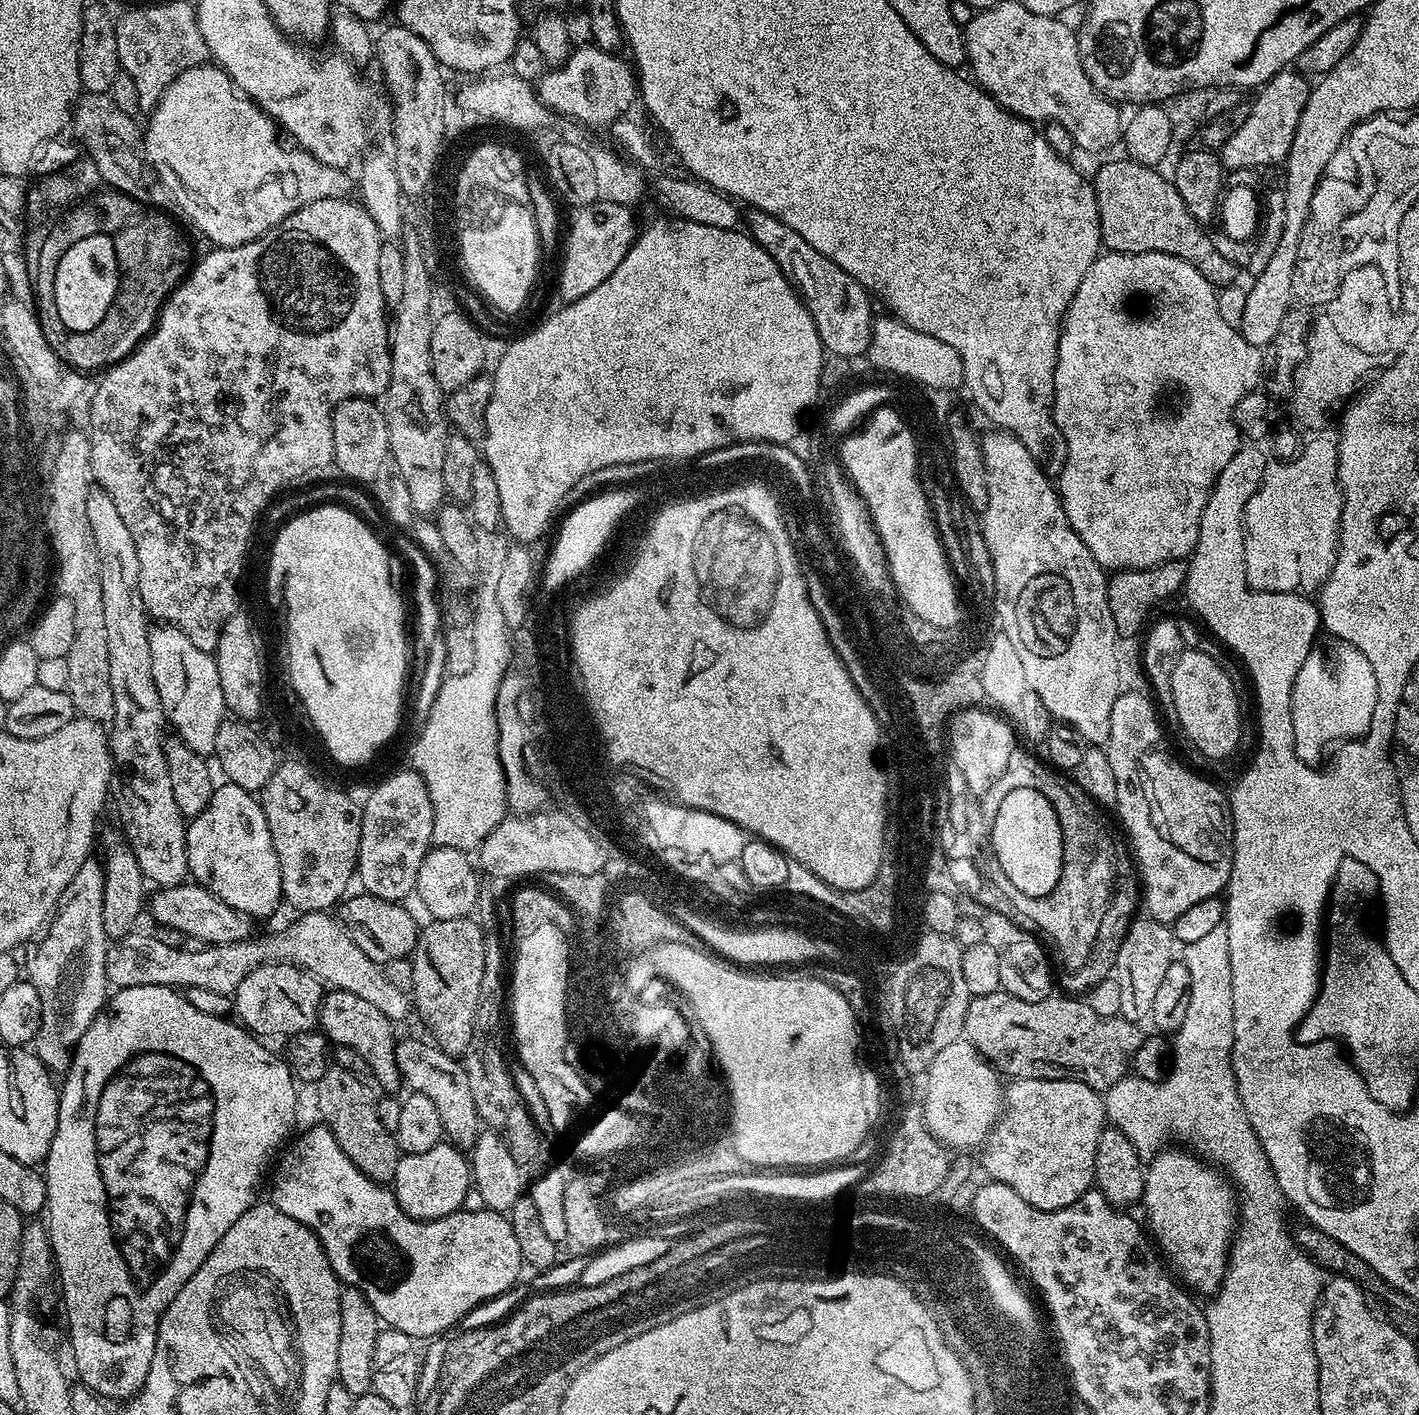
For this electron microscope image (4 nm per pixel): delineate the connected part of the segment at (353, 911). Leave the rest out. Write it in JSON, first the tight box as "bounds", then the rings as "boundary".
{"bounds":[338,895,418,966],"boundary":[[[349,895],[338,908],[338,919],[358,946],[358,950],[362,950],[362,954],[366,954],[381,966],[392,959],[411,957],[416,951],[418,923],[416,924],[415,918],[404,909],[405,905],[395,900],[383,900],[377,896],[359,895]]]}

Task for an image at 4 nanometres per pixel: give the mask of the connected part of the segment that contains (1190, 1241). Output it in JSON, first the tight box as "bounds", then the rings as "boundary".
{"bounds":[1142,1150,1238,1298],"boundary":[[[1161,1150],[1155,1153],[1144,1174],[1142,1209],[1144,1208],[1145,1214],[1148,1215],[1146,1228],[1154,1237],[1159,1251],[1163,1253],[1166,1260],[1168,1255],[1167,1263],[1169,1265],[1172,1263],[1180,1271],[1179,1279],[1193,1293],[1201,1292],[1204,1298],[1208,1298],[1219,1290],[1220,1284],[1224,1281],[1224,1271],[1228,1268],[1228,1253],[1238,1223],[1238,1197],[1231,1183],[1211,1163],[1205,1162],[1199,1155],[1188,1150],[1168,1151],[1172,1150]]]}

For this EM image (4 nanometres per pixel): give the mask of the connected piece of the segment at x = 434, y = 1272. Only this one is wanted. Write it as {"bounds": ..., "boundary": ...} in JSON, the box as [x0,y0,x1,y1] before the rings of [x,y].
{"bounds":[271,1122,520,1338],"boundary":[[[317,1122],[313,1128],[308,1128],[296,1141],[293,1139],[287,1145],[288,1153],[284,1157],[279,1157],[280,1165],[271,1173],[272,1176],[272,1197],[271,1203],[282,1214],[286,1214],[290,1218],[294,1218],[298,1222],[302,1222],[313,1234],[320,1239],[320,1244],[324,1248],[326,1258],[330,1262],[330,1266],[334,1270],[336,1279],[341,1285],[359,1288],[363,1292],[364,1297],[370,1302],[370,1306],[374,1306],[377,1316],[387,1327],[402,1330],[402,1334],[410,1334],[413,1338],[421,1338],[420,1336],[428,1336],[427,1338],[436,1338],[447,1328],[452,1328],[455,1324],[459,1325],[463,1321],[464,1316],[472,1308],[477,1308],[485,1302],[495,1301],[497,1296],[508,1291],[513,1287],[519,1278],[520,1251],[518,1250],[518,1241],[514,1239],[514,1230],[510,1226],[507,1215],[485,1210],[482,1212],[466,1212],[459,1211],[449,1216],[443,1216],[437,1220],[414,1220],[402,1210],[402,1206],[396,1201],[396,1193],[391,1187],[383,1184],[376,1184],[370,1178],[366,1178],[366,1174],[362,1174],[358,1170],[358,1166],[354,1166],[354,1162],[350,1162],[350,1158],[346,1158],[346,1154],[342,1154],[342,1146],[338,1146],[338,1142],[334,1138],[334,1134],[329,1130],[328,1125],[323,1122]]]}

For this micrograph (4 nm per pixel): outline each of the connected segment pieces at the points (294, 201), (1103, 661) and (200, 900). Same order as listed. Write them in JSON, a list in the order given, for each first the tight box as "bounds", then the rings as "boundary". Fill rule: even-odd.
[{"bounds":[143,62,354,248],"boundary":[[[209,62],[207,64],[200,64],[197,68],[186,70],[182,74],[178,74],[178,78],[174,78],[174,82],[170,82],[170,86],[160,96],[160,101],[156,107],[152,109],[148,122],[148,128],[143,131],[144,153],[147,161],[151,164],[155,160],[160,159],[160,165],[166,165],[172,168],[173,172],[177,172],[182,181],[182,188],[185,193],[187,205],[192,211],[193,217],[199,221],[200,229],[199,235],[209,240],[209,245],[217,248],[233,248],[234,246],[242,246],[246,242],[256,240],[260,236],[265,236],[271,228],[276,228],[286,218],[290,218],[290,214],[294,214],[299,208],[310,206],[319,200],[326,198],[344,198],[349,195],[348,192],[353,191],[354,180],[347,175],[349,174],[343,168],[332,168],[328,164],[323,164],[320,160],[316,160],[309,152],[304,151],[299,146],[291,146],[287,148],[286,145],[280,141],[281,133],[278,131],[278,125],[275,120],[271,120],[263,110],[248,99],[235,84],[232,83],[231,78],[223,68],[217,66],[215,63]]]},{"bounds":[979,430,1119,746],"boundary":[[[988,430],[979,441],[980,450],[984,455],[986,466],[986,478],[988,479],[988,509],[982,514],[983,544],[987,552],[988,561],[991,564],[990,571],[994,574],[995,618],[999,623],[999,630],[1006,634],[1010,646],[1014,646],[1014,654],[1018,654],[1018,662],[1022,662],[1022,670],[1026,674],[1028,687],[1034,694],[1038,694],[1040,703],[1049,717],[1055,718],[1061,724],[1069,724],[1078,734],[1082,734],[1085,742],[1092,746],[1107,745],[1110,734],[1110,710],[1114,710],[1114,702],[1119,693],[1116,691],[1115,660],[1112,660],[1112,632],[1116,629],[1114,618],[1110,614],[1110,602],[1108,601],[1108,576],[1105,569],[1086,550],[1082,538],[1070,526],[1066,518],[1064,508],[1060,505],[1057,489],[1050,481],[1049,473],[1045,472],[1034,458],[1030,458],[1030,450],[1018,442],[1018,438],[1011,432],[1003,430]]]},{"bounds":[150,882,253,945],"boundary":[[[181,882],[171,886],[161,887],[150,896],[150,912],[152,916],[164,928],[173,928],[181,932],[181,937],[198,938],[201,945],[229,944],[230,942],[242,942],[253,939],[253,917],[242,914],[226,902],[222,902],[213,894],[207,892],[195,882]]]}]

